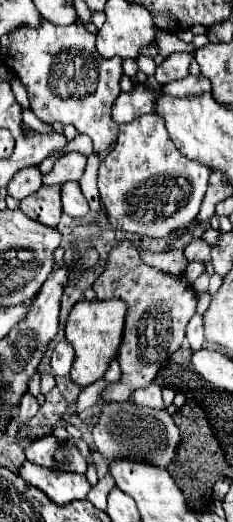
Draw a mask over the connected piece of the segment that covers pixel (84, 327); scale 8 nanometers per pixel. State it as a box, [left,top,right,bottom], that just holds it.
[66,298,126,388]

